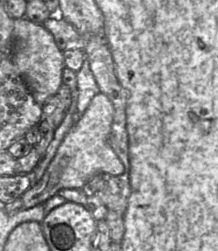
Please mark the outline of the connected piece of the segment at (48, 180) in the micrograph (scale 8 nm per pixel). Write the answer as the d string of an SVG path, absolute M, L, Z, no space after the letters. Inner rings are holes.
M102 92L95 95L82 118L69 130L53 160L48 165L41 180L32 185L21 196L23 208L30 209L44 204L61 189L81 189L93 177L99 174L121 175L124 166L109 144L109 135L114 119L114 107Z

